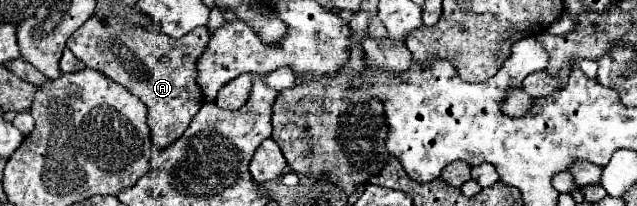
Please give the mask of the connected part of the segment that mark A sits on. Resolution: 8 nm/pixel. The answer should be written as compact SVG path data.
M92 16L68 38L68 48L86 66L110 76L148 106L150 136L158 148L166 148L184 134L192 116L204 104L202 90L196 82L196 62L204 52L208 38L208 26L198 26L186 36L174 40L166 34L132 26L120 18L98 20Z

